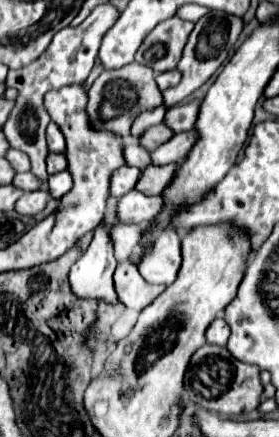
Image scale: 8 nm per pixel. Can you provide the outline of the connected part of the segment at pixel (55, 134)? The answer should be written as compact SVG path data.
M55 122L47 126L47 146L49 146L49 152L65 152L65 138Z

